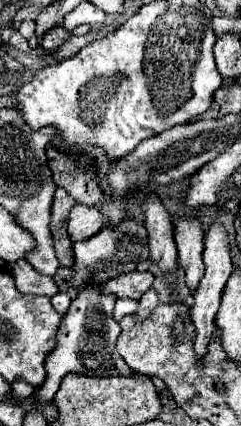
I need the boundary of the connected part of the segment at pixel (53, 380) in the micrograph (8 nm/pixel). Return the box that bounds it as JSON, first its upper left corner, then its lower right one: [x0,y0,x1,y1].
[33,284,133,404]

